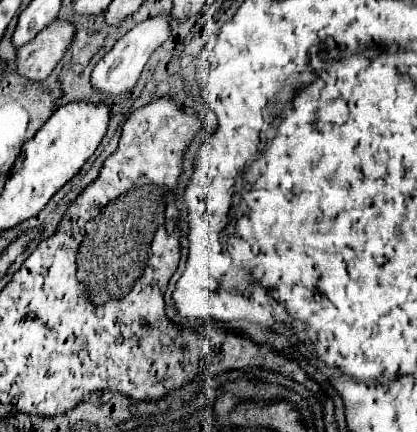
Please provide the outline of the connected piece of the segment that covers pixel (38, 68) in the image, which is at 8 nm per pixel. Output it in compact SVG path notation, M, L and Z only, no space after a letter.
M55 19L49 29L37 33L37 37L17 51L17 75L27 81L45 81L71 43L75 27L61 19Z

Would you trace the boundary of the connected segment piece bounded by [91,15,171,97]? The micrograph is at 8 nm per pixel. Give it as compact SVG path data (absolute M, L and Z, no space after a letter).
M171 15L165 17L153 17L147 19L143 23L139 23L137 27L133 27L131 31L127 31L109 53L105 53L105 57L95 65L93 73L91 73L91 89L97 89L99 93L105 93L107 97L117 97L123 95L127 91L131 91L131 87L135 87L147 59L151 57L151 53L169 37L169 25L171 25Z

